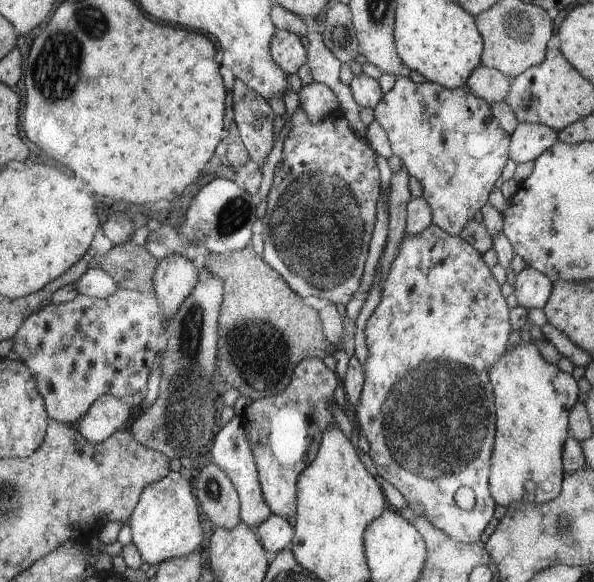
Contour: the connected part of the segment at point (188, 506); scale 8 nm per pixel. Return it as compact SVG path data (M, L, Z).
M171 471L163 479L144 487L127 522L132 531L132 543L138 548L143 562L160 564L172 557L200 550L198 544L204 540L204 532L196 497L192 494L190 482L176 471Z

